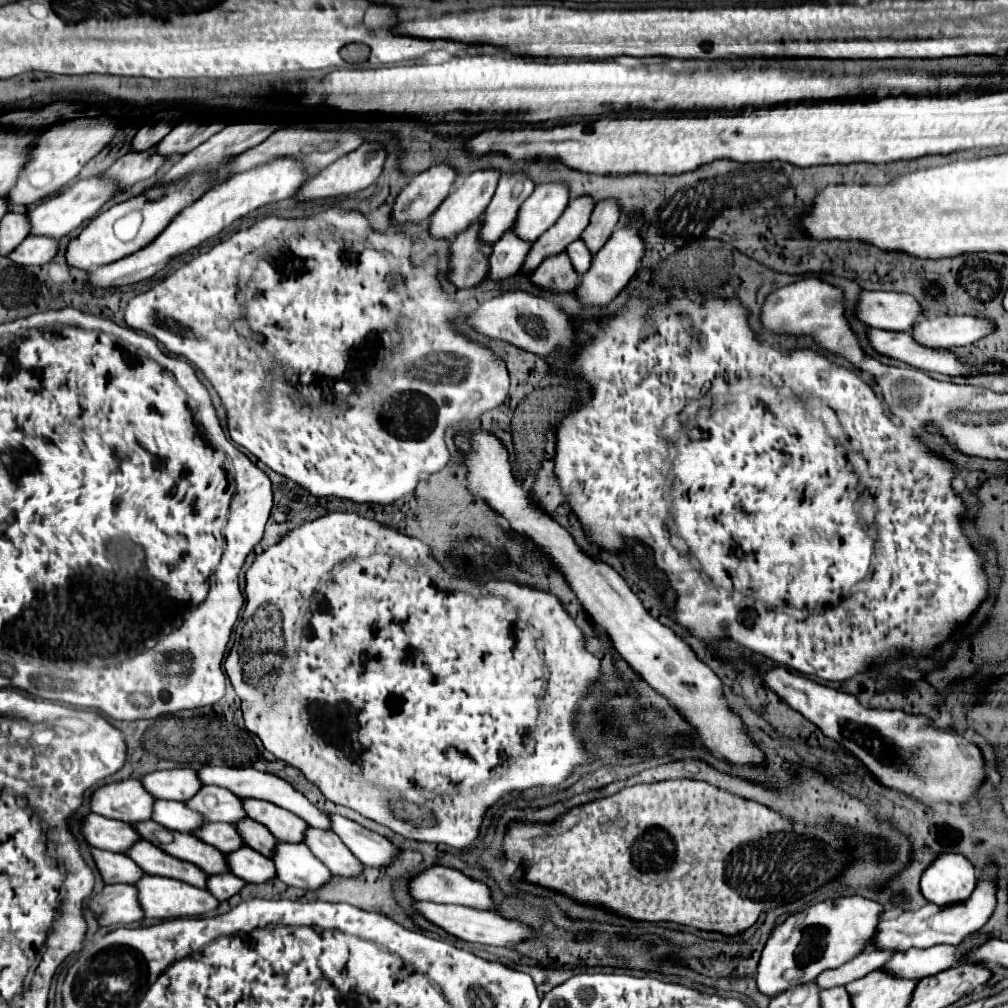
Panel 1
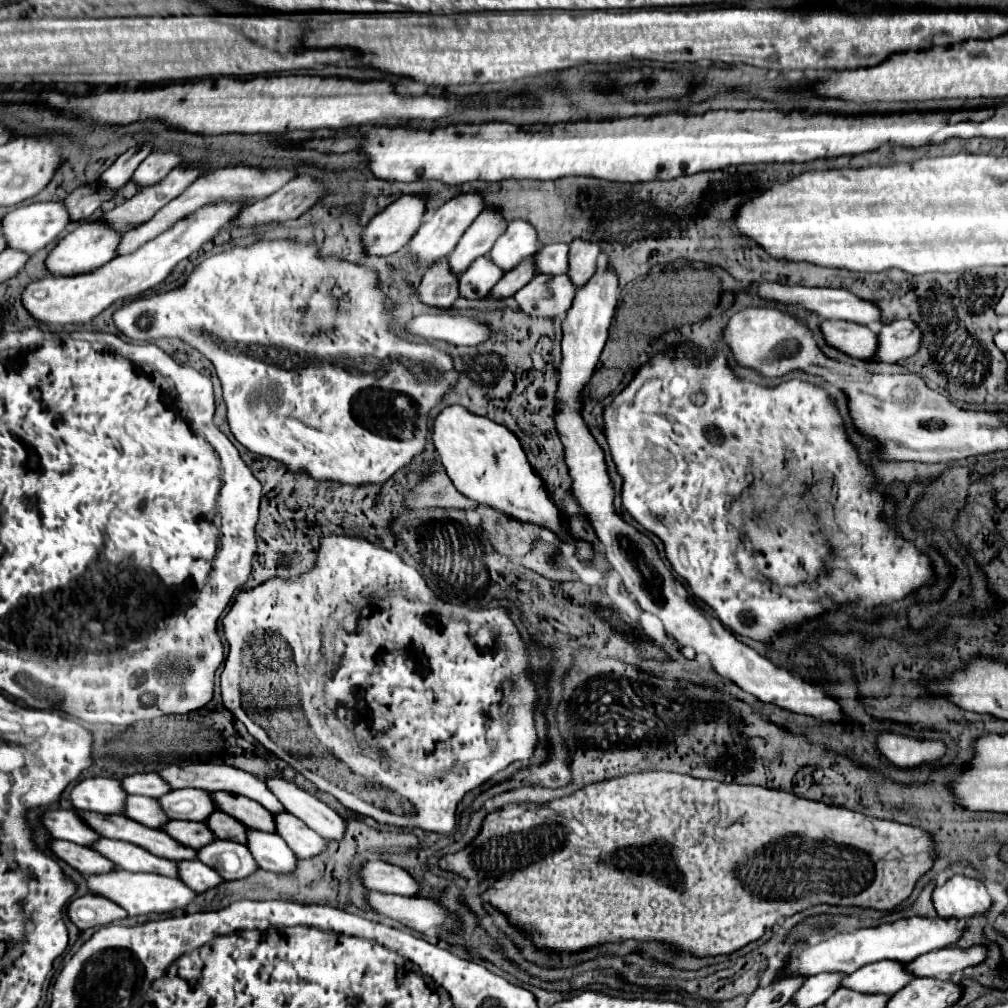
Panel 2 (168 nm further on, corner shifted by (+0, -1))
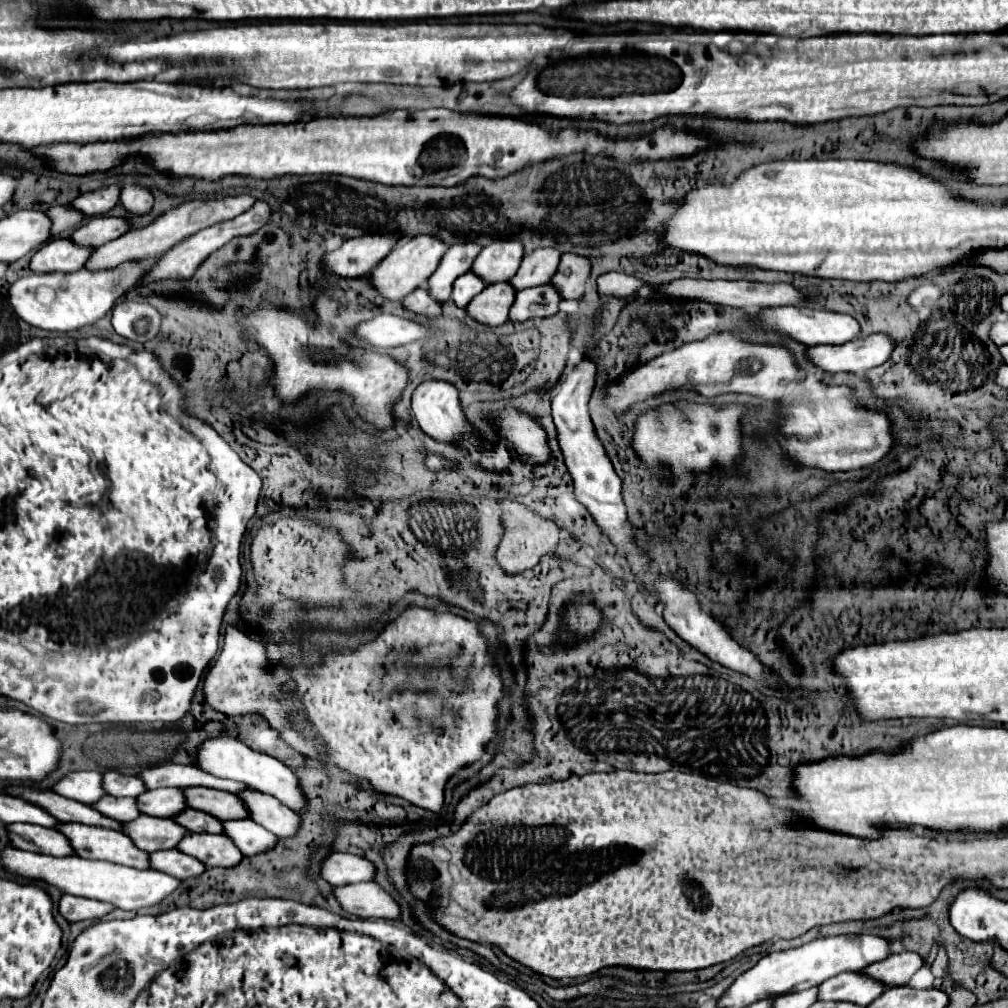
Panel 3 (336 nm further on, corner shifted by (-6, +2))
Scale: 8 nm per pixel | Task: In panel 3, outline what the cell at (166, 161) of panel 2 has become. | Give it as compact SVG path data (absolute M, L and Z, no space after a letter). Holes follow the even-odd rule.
M129 183L121 191L121 203L131 211L131 215L145 215L153 207L153 193L141 183Z

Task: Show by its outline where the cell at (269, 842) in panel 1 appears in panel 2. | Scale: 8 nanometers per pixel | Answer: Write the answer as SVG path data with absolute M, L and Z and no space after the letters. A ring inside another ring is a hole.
M213 812L213 816L209 816L209 820L205 820L205 824L209 824L209 830L217 838L245 844L245 826L239 820L235 820L233 816L227 816L223 812Z

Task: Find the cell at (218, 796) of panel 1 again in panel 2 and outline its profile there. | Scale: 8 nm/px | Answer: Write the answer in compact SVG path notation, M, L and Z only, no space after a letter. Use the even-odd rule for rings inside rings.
M197 788L167 792L165 796L159 796L157 802L171 820L207 820L209 814L215 810L209 792Z

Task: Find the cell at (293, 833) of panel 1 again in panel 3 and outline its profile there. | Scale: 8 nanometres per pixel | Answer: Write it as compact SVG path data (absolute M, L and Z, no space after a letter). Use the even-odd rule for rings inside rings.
M191 787L191 789L187 789L187 797L191 801L191 807L211 813L211 815L219 817L221 821L247 819L251 815L247 805L243 803L243 799L235 793L207 789L207 787Z

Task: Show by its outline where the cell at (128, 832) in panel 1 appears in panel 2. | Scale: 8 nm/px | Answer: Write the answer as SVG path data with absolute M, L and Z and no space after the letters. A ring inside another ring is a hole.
M47 810L41 814L41 824L53 838L59 840L69 840L81 846L89 846L99 840L99 836L73 810Z

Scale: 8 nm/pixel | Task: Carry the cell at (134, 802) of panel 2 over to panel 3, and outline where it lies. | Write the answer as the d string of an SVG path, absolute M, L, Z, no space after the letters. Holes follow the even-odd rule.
M107 795L103 801L99 801L99 805L93 805L97 811L101 811L103 815L117 819L121 823L127 821L135 821L141 815L141 809L137 805L135 797L113 797Z

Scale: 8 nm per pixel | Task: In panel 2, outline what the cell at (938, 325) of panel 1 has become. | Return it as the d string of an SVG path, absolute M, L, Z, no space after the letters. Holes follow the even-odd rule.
M897 320L891 324L883 324L877 334L877 356L873 362L903 362L913 356L919 348L921 330L911 320Z

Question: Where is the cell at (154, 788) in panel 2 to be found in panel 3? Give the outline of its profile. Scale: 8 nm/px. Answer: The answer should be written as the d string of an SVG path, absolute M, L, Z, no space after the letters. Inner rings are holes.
M109 771L103 775L103 785L107 785L107 793L113 797L139 797L147 791L145 783L139 777L123 775L117 771Z

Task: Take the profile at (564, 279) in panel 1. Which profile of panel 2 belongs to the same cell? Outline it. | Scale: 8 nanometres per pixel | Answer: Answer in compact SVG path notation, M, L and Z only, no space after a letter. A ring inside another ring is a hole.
M533 276L517 294L515 300L519 308L537 318L559 318L565 316L571 308L575 296L575 286L569 276Z

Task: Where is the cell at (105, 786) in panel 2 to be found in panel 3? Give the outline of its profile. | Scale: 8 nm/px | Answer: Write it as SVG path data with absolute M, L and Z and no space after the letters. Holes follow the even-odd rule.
M77 771L69 773L65 779L61 779L55 787L55 793L81 801L85 805L93 805L99 799L107 797L107 791L103 787L103 775L99 771Z

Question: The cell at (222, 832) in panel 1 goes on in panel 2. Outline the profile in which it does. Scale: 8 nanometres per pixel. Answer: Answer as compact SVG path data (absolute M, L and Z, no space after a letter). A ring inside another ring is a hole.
M169 820L165 828L161 828L165 834L169 834L173 840L187 848L201 848L215 840L213 832L205 826L205 822L181 822L181 820Z

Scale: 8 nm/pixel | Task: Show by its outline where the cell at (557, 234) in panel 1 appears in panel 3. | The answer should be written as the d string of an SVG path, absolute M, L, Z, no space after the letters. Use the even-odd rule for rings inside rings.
M507 281L487 285L477 297L467 305L467 313L487 325L501 325L509 317L509 309L515 301L515 287Z

